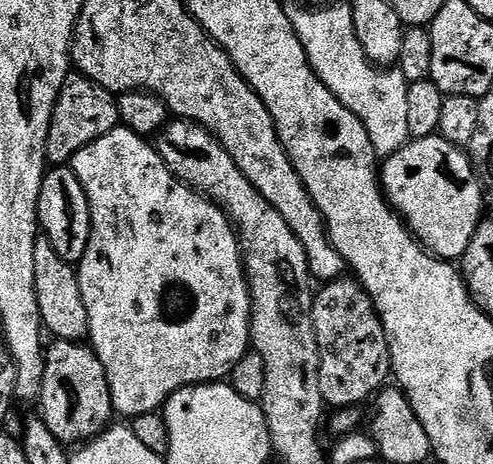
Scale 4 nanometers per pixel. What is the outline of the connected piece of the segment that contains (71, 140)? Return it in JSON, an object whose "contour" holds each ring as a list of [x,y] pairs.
{"contour":[[[82,76],[68,77],[66,84],[61,88],[55,111],[51,117],[51,127],[47,137],[48,163],[70,163],[71,157],[78,150],[93,144],[93,140],[97,140],[116,129],[120,122],[119,104],[116,95]]]}

